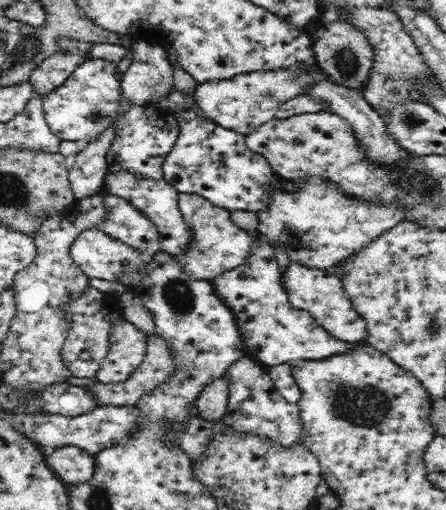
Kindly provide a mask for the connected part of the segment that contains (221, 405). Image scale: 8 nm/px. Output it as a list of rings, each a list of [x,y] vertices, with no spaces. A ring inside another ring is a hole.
[[[214,379],[199,395],[196,400],[197,416],[209,421],[222,420],[229,402],[228,379]]]

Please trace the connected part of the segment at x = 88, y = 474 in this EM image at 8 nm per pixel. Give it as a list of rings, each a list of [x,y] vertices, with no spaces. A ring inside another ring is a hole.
[[[74,445],[48,451],[45,461],[63,482],[88,482],[94,474],[94,456]]]

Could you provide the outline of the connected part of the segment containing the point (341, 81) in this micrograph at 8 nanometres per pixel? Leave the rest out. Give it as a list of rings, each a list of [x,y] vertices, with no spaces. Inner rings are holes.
[[[341,18],[324,27],[322,38],[313,41],[317,66],[339,85],[362,90],[368,80],[374,64],[374,53],[370,41],[358,27]]]

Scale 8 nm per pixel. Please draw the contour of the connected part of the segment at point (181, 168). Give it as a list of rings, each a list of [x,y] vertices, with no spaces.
[[[192,110],[173,113],[179,136],[176,145],[162,164],[163,179],[180,193],[194,193],[226,210],[258,212],[270,201],[271,180],[277,175],[270,170],[264,155],[246,147],[246,138],[231,129],[199,118]]]

